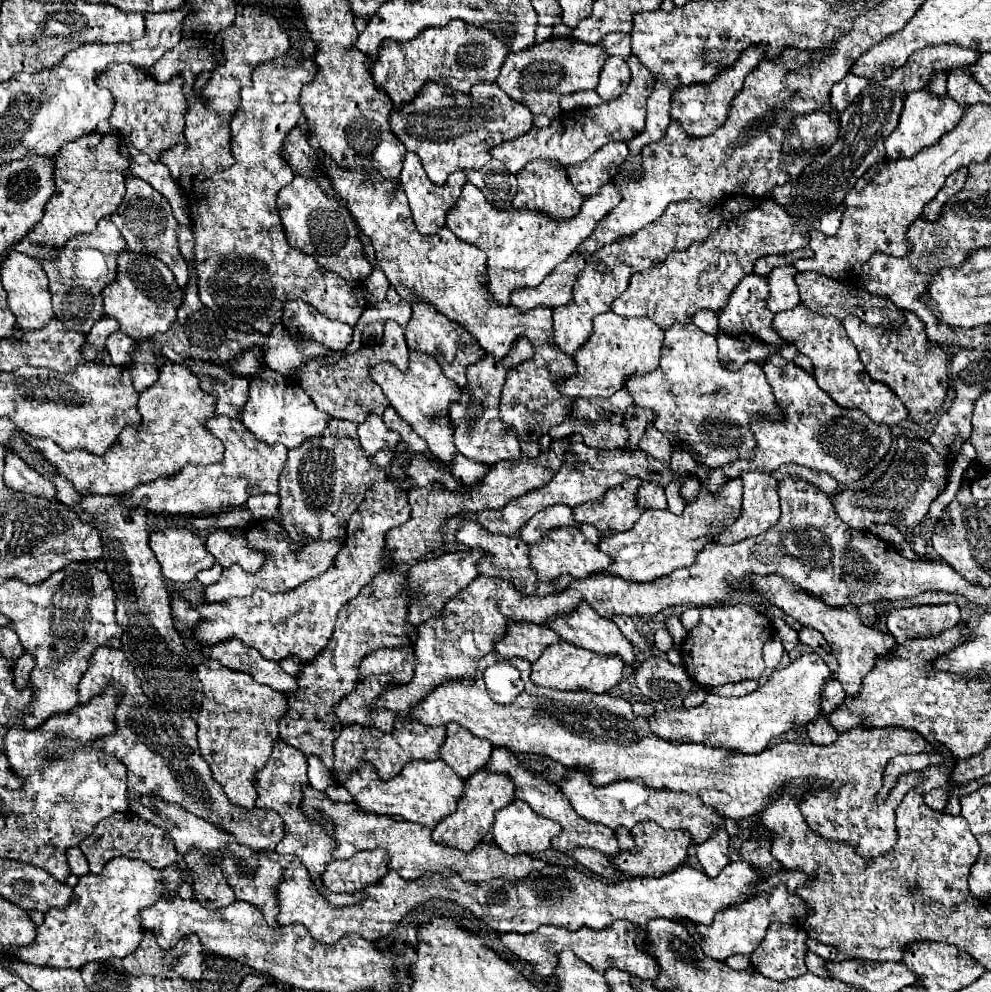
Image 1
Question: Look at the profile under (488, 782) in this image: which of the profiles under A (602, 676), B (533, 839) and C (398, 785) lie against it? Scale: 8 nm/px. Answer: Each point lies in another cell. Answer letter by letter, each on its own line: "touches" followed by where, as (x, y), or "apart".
A: apart
B: touches (498, 809)
C: touches (456, 807)

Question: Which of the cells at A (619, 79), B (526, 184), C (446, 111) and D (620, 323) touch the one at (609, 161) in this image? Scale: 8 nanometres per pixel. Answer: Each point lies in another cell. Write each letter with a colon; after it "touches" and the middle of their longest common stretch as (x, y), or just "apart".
A: apart
B: touches (573, 184)
C: apart
D: apart

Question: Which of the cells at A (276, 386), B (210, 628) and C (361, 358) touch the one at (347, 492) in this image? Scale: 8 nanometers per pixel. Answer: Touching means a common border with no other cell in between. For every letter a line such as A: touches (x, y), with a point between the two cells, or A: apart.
A: touches (312, 438)
B: touches (358, 507)
C: touches (345, 420)

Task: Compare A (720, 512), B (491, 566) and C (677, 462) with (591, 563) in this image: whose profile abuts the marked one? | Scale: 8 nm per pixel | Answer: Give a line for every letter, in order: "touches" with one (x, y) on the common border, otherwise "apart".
A: touches (606, 554)
B: touches (537, 574)
C: apart

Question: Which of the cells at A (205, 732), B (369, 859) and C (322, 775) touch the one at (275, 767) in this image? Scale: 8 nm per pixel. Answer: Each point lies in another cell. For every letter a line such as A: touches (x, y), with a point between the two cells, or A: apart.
A: touches (257, 769)
B: touches (333, 890)
C: touches (307, 771)

